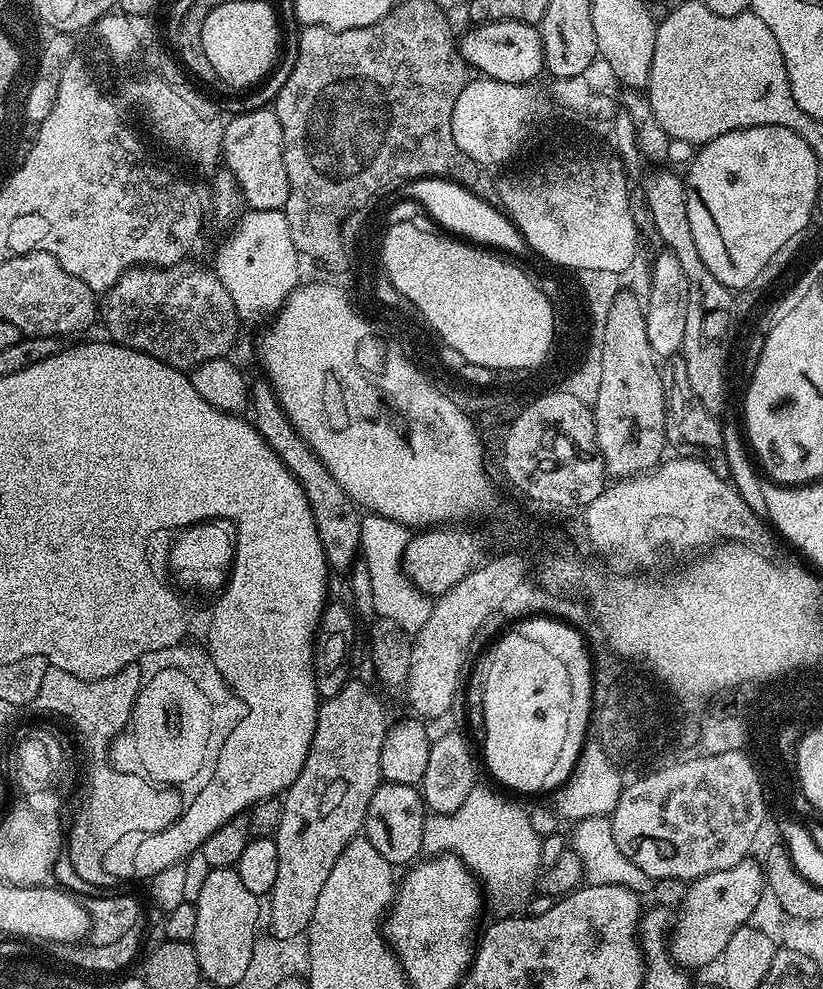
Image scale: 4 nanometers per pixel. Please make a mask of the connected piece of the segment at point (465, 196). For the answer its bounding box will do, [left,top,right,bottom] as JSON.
[412,177,525,253]

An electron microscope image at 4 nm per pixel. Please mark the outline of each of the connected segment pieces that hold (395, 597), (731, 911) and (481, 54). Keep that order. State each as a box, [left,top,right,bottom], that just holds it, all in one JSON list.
[[360,513,433,636],[670,858,765,970],[458,22,544,84]]

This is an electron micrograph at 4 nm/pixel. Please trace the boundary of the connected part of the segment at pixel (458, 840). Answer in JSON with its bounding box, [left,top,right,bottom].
[420,786,541,914]

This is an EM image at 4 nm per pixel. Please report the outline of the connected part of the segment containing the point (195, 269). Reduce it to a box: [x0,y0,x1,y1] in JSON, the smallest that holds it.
[100,260,240,372]

